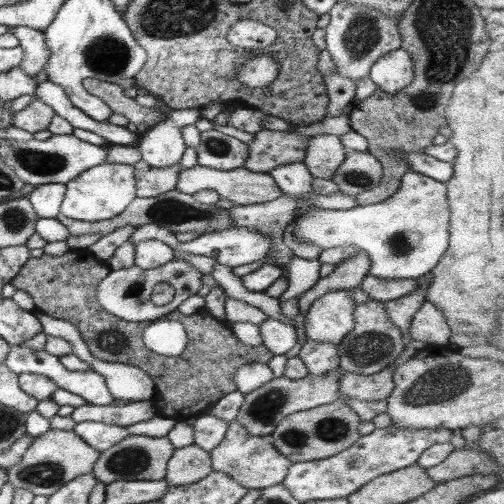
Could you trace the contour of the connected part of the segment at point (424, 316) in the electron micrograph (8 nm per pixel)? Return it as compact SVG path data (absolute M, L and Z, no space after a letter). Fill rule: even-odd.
M425 301L424 305L416 312L410 326L410 337L412 339L432 343L432 345L438 347L450 347L451 333L452 329L448 327L442 311L428 301Z

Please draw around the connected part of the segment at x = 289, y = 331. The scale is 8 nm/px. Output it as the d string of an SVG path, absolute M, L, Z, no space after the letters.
M268 316L260 326L262 345L273 355L284 355L297 344L297 334L294 328L280 322L275 316Z

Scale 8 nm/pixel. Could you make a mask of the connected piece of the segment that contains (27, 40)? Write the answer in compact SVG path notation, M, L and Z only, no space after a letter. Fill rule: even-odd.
M8 26L8 28L9 32L18 38L19 45L24 51L20 68L35 80L35 76L40 70L45 68L51 53L44 33L26 26Z

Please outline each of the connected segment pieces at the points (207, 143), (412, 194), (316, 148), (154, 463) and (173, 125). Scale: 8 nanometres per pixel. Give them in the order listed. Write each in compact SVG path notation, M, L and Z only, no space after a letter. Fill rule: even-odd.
M216 129L201 132L197 164L216 170L234 170L243 166L249 155L249 145Z
M409 170L401 178L398 190L379 203L350 207L348 210L323 209L322 207L302 207L297 217L290 222L293 234L306 244L316 244L320 250L354 245L367 252L371 260L368 274L383 279L418 279L431 272L449 245L450 207L447 199L447 185L432 177Z
M324 133L310 137L302 161L313 178L330 180L347 155L348 150L340 143L340 136Z
M128 436L108 450L101 452L91 473L98 481L104 483L115 480L162 480L165 478L167 462L174 454L174 450L174 446L167 437Z
M172 109L163 121L141 135L137 149L142 160L154 168L168 168L179 164L187 148L182 127L195 123L200 117L200 113L192 109Z

